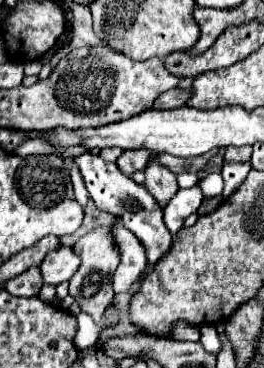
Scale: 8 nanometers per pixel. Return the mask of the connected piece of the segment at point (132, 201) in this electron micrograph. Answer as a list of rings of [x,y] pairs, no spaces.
[[[83,153],[83,155],[75,157],[75,163],[85,181],[91,201],[101,211],[115,215],[121,225],[125,225],[129,231],[133,231],[139,237],[139,241],[147,249],[147,265],[149,265],[147,269],[151,269],[169,251],[171,239],[173,239],[173,235],[169,233],[169,229],[163,223],[163,209],[157,205],[153,195],[143,185],[137,185],[131,177],[121,173],[121,169],[117,169],[117,165],[107,165],[99,155]]]

